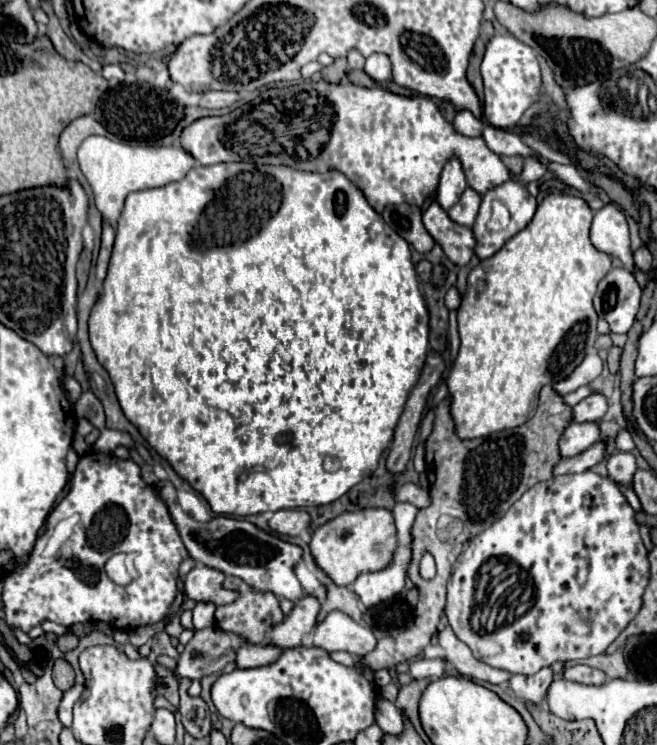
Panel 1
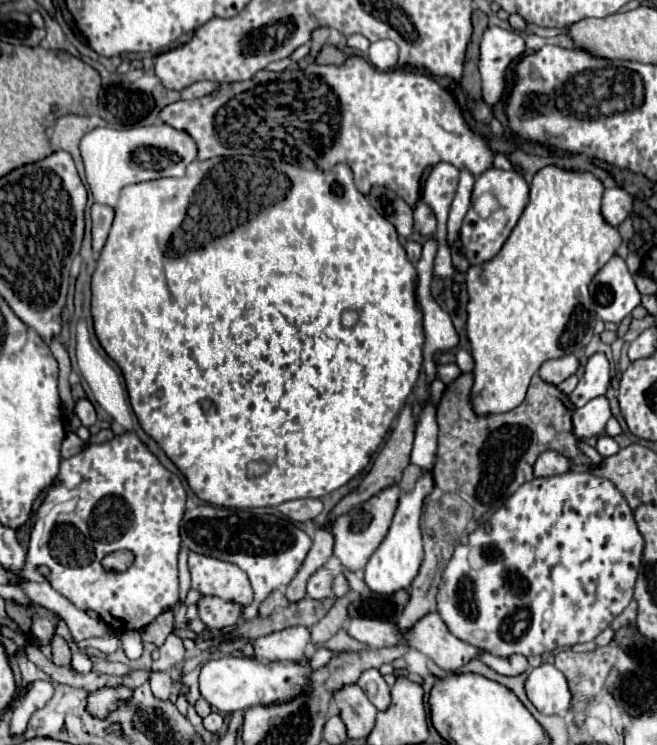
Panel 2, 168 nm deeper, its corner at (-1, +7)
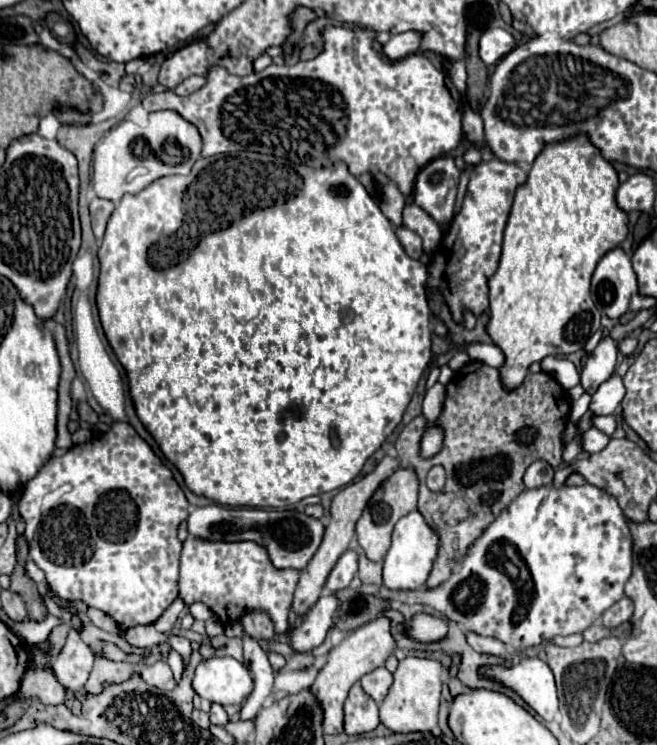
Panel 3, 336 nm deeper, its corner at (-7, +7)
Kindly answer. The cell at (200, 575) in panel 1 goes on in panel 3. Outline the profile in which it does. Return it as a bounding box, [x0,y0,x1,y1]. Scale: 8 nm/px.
[179,537,299,633]

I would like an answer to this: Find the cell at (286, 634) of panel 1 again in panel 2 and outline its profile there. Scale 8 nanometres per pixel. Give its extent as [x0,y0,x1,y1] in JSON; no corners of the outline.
[307,567,333,599]

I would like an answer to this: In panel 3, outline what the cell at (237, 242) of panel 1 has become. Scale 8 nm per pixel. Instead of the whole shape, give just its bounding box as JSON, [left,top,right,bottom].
[97,151,433,509]

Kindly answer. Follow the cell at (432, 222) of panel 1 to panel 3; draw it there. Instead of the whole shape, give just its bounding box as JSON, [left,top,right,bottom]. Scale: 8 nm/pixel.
[403,203,441,253]

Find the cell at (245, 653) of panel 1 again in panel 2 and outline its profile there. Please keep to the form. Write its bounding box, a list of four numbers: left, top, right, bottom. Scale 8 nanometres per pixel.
[255,625,311,663]

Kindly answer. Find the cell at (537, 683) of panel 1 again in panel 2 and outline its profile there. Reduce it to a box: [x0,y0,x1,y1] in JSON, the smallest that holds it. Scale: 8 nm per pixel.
[479,651,529,675]

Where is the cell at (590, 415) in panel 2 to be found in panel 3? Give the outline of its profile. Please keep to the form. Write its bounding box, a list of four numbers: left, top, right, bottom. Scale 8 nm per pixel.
[589,375,625,415]

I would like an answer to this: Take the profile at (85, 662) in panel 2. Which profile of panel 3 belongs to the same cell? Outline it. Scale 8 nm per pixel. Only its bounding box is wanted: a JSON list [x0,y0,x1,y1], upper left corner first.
[53,629,95,693]

